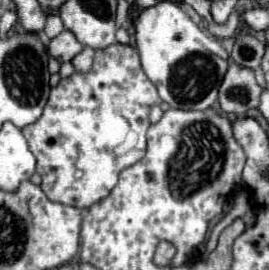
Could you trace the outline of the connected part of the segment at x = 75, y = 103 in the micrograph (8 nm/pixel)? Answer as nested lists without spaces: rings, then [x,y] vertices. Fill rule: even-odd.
[[[112,44],[104,50],[96,50],[96,58],[94,58],[94,70],[90,72],[74,72],[70,78],[64,78],[60,80],[60,84],[56,88],[50,90],[50,98],[48,98],[48,104],[46,104],[46,110],[42,112],[42,118],[38,118],[38,122],[22,128],[22,134],[26,136],[28,140],[28,146],[32,150],[32,154],[36,156],[36,172],[42,176],[42,184],[40,188],[44,190],[44,194],[52,200],[52,202],[60,202],[60,204],[68,204],[68,206],[78,206],[78,208],[90,208],[92,204],[96,204],[98,200],[106,198],[110,194],[110,190],[116,186],[118,182],[118,176],[124,168],[136,164],[144,152],[146,152],[146,130],[150,126],[150,120],[148,120],[148,112],[150,112],[150,106],[156,98],[156,86],[146,78],[146,74],[142,72],[142,66],[140,66],[140,58],[138,58],[138,52],[134,46],[124,46],[124,44]]]

